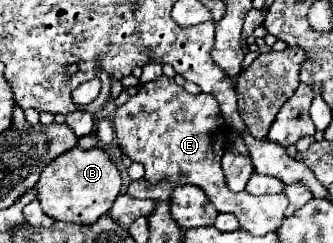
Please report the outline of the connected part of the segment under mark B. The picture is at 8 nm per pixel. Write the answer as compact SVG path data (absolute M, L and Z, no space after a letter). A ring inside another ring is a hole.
M71 149L51 161L39 181L37 181L37 195L41 209L53 217L55 221L79 223L79 225L93 225L101 215L109 213L113 201L121 191L121 175L109 155L99 149Z

